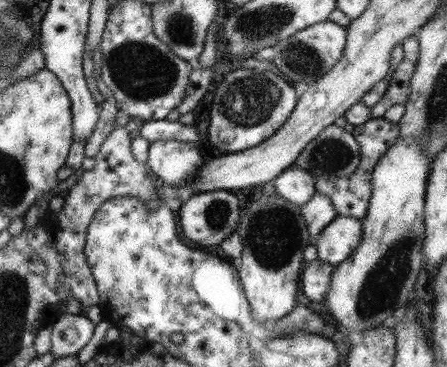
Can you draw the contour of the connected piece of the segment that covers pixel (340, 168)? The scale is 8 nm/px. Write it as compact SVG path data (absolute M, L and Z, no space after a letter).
M330 124L304 146L292 164L314 178L342 178L356 170L359 157L353 135L343 127Z

